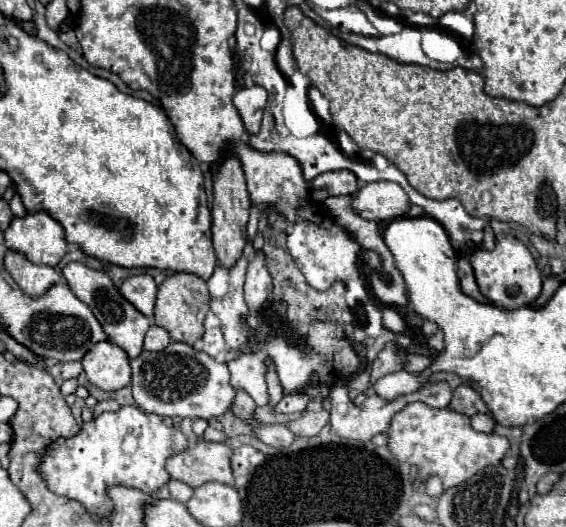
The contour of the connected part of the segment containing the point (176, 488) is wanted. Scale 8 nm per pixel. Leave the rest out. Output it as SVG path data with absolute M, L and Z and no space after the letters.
M170 479L168 481L168 489L170 489L170 495L172 499L180 501L180 503L186 503L190 497L192 497L192 487L182 483L182 481L176 481L176 479Z

